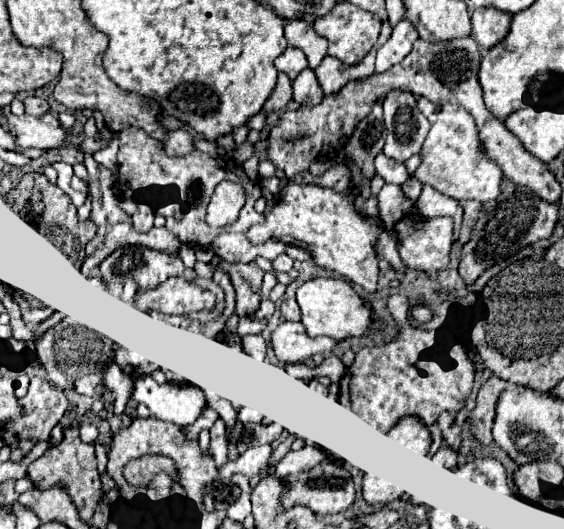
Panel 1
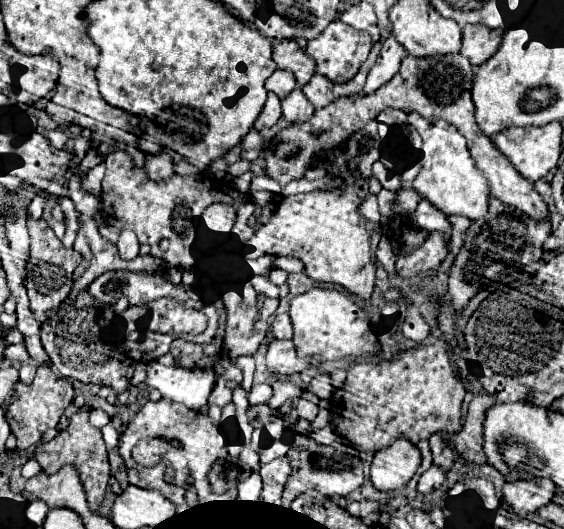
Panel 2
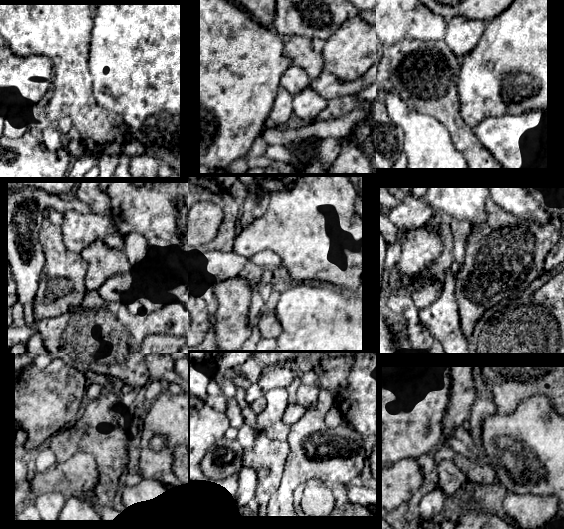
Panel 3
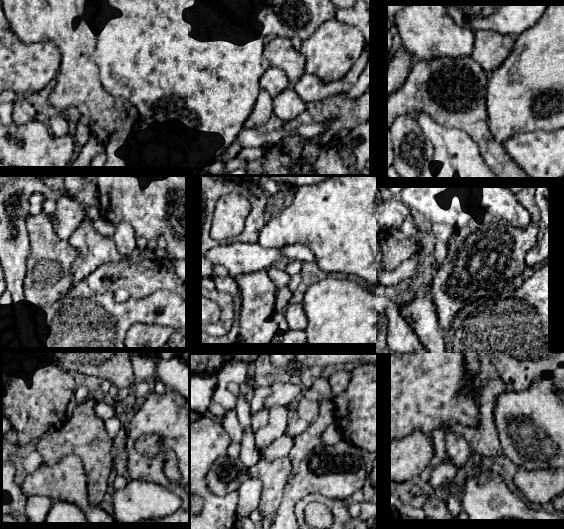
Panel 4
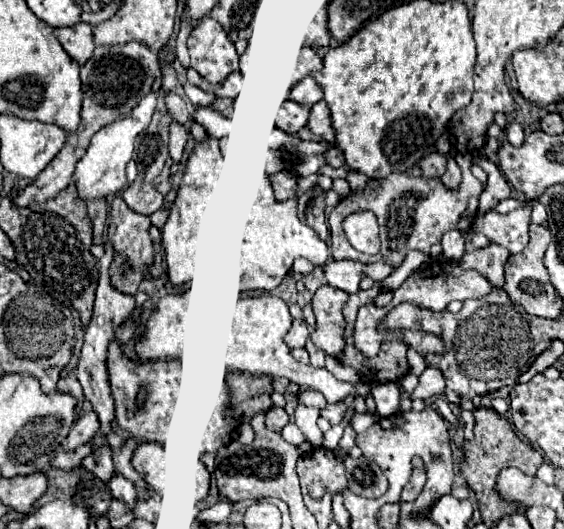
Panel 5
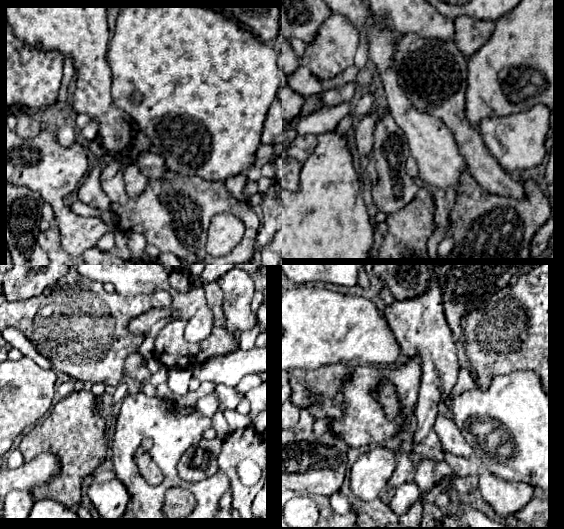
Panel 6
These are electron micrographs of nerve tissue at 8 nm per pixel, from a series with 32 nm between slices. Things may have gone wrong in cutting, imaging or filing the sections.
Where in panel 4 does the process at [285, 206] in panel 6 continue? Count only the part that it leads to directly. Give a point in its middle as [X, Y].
[339, 220]

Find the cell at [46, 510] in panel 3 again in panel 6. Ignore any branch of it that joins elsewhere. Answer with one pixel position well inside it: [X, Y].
[17, 507]

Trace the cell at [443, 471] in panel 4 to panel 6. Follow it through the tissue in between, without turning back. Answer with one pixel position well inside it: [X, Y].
[407, 495]

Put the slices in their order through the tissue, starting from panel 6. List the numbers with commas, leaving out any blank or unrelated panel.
6, 5, 3, 4, 2, 1

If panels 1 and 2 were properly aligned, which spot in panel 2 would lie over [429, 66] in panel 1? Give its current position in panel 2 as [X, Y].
[420, 83]

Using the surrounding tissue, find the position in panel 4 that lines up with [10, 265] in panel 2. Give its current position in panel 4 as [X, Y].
[6, 259]

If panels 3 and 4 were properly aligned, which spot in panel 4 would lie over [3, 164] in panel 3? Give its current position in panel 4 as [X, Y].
[11, 149]

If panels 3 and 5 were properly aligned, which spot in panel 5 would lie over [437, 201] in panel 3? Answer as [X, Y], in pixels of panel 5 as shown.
[119, 187]

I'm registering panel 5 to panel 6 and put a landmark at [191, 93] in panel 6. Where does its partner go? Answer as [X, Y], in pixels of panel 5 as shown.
[404, 93]

